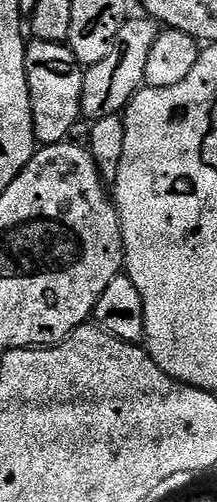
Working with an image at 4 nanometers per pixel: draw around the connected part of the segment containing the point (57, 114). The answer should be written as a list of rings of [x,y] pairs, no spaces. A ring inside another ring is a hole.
[[[33,39],[25,48],[27,89],[31,97],[33,132],[38,144],[64,143],[82,118],[81,98],[86,68],[77,60],[75,53],[64,43]]]

